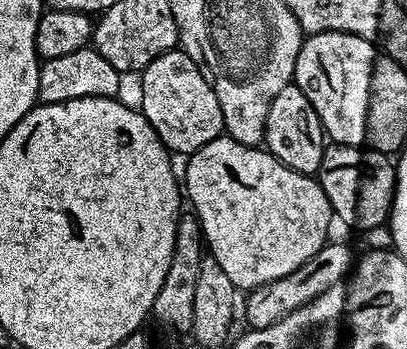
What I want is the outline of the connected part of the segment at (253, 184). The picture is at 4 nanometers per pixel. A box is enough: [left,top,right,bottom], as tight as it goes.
[184,133,332,293]

